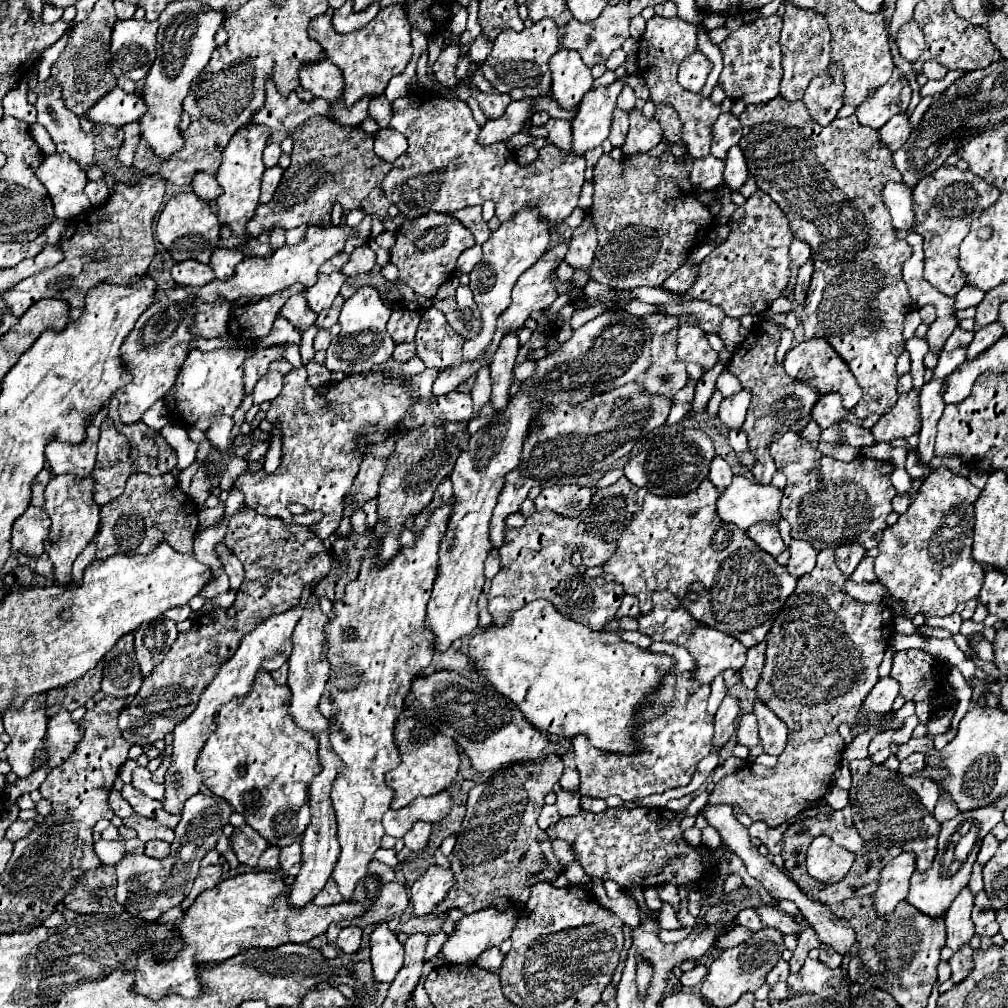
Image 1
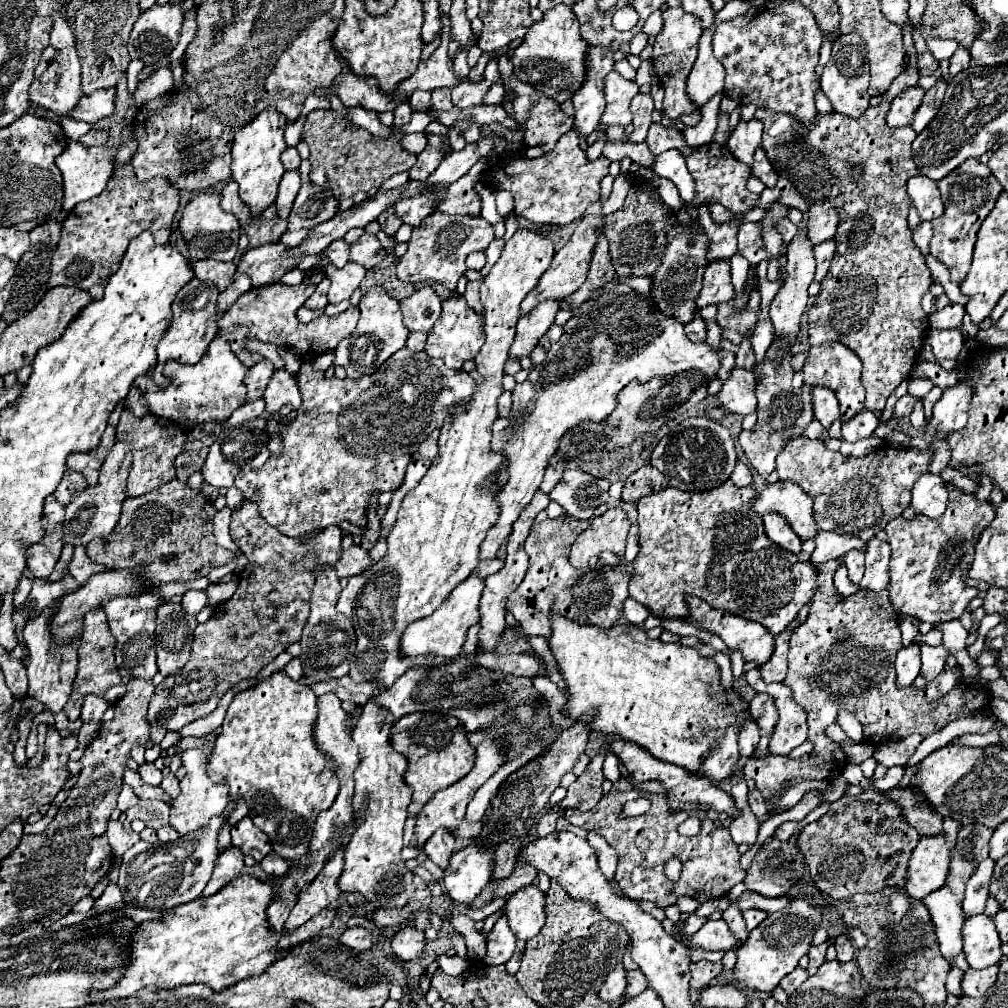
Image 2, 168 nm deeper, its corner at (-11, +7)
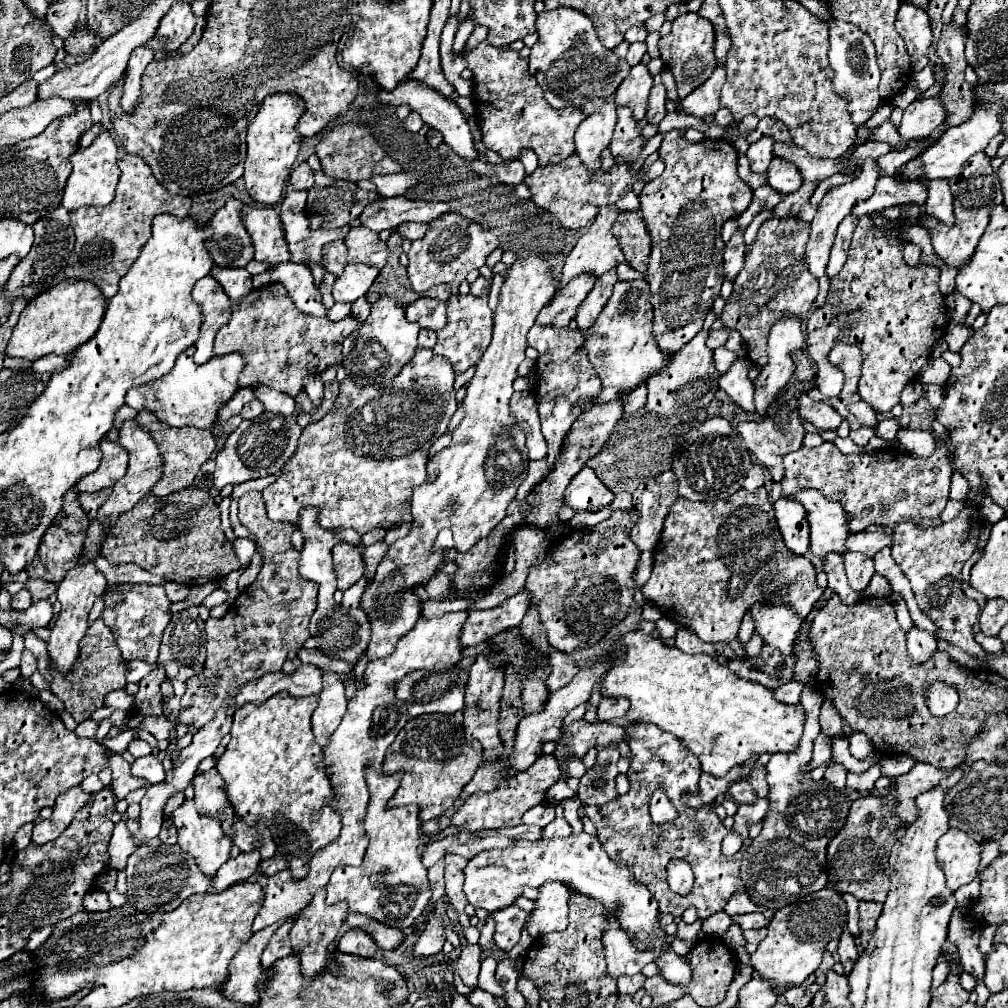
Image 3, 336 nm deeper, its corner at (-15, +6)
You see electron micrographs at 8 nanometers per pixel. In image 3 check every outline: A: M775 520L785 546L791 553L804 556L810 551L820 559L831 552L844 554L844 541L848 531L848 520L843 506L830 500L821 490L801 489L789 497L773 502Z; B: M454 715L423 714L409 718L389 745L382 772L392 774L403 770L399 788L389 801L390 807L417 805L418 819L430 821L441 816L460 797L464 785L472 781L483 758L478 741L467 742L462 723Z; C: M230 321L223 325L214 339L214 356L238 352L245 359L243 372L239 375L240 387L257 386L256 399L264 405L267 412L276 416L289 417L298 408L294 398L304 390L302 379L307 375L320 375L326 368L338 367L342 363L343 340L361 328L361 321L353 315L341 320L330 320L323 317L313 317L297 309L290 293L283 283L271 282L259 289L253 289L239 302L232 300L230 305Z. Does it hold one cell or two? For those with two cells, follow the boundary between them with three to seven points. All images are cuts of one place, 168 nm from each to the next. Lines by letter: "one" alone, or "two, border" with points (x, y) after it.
A: two, border (787, 497), (796, 500), (803, 507), (809, 532), (808, 548), (810, 550)
B: one
C: two, border (257, 386), (263, 384), (267, 387), (285, 391), (294, 397)

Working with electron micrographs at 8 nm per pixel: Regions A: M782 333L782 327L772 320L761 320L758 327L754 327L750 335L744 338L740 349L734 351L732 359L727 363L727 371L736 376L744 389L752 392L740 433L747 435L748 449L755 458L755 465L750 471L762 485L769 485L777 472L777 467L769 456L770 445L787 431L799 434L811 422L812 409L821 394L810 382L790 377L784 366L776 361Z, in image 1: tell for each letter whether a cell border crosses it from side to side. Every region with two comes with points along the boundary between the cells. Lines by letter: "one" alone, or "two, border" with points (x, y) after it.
A: one

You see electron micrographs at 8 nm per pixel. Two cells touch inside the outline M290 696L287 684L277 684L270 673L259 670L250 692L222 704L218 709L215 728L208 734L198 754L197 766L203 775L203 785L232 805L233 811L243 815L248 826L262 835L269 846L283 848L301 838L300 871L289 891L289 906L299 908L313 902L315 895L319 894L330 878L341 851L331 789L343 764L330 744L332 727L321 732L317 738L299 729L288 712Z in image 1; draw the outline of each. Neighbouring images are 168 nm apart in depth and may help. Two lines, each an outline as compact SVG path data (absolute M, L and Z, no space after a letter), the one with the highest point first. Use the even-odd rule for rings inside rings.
M259 670L250 692L222 704L218 709L215 728L208 734L197 757L203 785L232 805L233 811L246 818L249 827L262 835L269 846L276 848L291 845L310 823L309 785L321 771L317 738L299 729L292 720L288 712L290 696L287 684L277 684L270 673Z
M332 727L317 736L319 743L318 755L321 764L321 771L315 779L312 779L309 785L309 809L311 814L310 823L306 826L304 833L301 835L301 866L300 871L296 874L289 891L289 906L294 908L304 907L306 903L313 902L316 894L324 887L330 878L341 851L337 838L337 822L334 806L331 800L331 789L339 770L343 764L333 751L330 744L329 735Z

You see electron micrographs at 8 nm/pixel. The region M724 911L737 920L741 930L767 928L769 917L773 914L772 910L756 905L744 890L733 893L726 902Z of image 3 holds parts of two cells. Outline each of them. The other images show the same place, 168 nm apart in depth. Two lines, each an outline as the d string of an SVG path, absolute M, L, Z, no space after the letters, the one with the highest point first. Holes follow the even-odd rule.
M744 890L733 893L733 896L726 902L724 911L733 919L736 916L742 916L746 913L761 912L768 917L771 917L773 914L772 910L756 905Z
M746 913L742 916L736 916L734 920L737 920L737 924L741 927L741 930L754 930L767 928L770 923L769 917L763 915L763 913Z

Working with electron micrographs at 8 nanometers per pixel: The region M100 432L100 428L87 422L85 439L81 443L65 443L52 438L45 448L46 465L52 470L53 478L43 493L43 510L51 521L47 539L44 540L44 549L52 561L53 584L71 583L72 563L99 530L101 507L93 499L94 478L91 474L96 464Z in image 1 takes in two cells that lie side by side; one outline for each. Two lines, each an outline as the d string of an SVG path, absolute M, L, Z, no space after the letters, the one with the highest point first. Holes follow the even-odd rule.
M87 422L85 439L81 443L65 443L52 438L45 448L45 456L53 476L71 474L77 480L91 476L100 432L100 428Z
M71 474L56 475L46 485L43 493L43 510L51 525L47 539L44 540L45 554L53 565L53 580L57 585L69 585L72 581L72 563L81 554L87 543L99 530L100 506L93 499L94 478L84 477L77 480Z

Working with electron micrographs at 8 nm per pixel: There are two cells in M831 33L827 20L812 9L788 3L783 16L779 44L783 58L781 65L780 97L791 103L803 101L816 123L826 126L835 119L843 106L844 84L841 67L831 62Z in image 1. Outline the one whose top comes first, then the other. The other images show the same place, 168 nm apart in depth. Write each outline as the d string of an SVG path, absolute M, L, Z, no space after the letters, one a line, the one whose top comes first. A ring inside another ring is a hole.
M788 3L783 16L783 27L779 36L779 44L783 58L781 65L780 97L791 103L802 101L804 92L815 77L822 75L831 62L831 33L827 20L812 9L795 7Z
M830 64L822 75L812 79L802 101L816 123L826 126L843 106L844 84L839 64Z

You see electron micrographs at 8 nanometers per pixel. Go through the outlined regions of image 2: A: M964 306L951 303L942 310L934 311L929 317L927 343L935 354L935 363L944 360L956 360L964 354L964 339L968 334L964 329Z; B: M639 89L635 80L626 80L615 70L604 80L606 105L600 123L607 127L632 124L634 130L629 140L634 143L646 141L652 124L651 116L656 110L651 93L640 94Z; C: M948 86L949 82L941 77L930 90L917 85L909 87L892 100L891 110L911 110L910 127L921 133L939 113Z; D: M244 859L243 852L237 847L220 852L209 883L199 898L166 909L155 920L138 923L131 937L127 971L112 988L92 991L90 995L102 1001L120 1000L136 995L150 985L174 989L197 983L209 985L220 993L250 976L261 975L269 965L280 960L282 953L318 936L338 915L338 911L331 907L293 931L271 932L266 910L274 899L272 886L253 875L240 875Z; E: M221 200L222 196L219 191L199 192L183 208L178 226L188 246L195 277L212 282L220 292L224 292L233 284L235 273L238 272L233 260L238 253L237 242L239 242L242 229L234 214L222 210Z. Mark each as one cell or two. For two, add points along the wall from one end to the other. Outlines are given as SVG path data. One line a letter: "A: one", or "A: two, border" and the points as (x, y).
A: two, border (929, 330), (956, 328), (964, 338)
B: two, border (638, 92), (629, 103), (632, 123)
C: two, border (926, 90), (921, 102), (914, 111), (914, 115)
D: two, border (239, 875), (215, 893), (207, 896), (202, 895)
E: two, border (232, 262), (205, 258), (191, 263)

